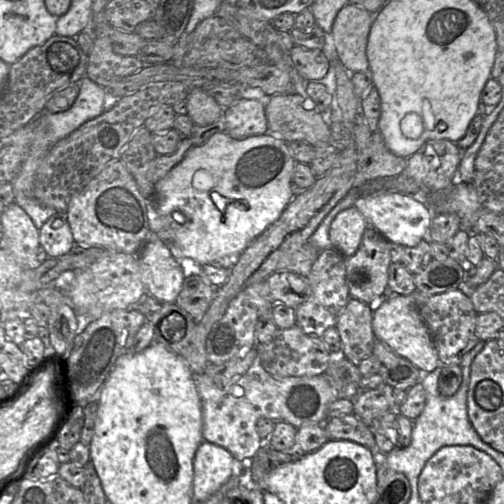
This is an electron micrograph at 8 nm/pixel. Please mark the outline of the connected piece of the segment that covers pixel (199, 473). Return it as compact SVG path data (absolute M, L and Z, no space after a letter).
M203 440L194 457L192 498L203 502L234 474L234 457L225 448Z

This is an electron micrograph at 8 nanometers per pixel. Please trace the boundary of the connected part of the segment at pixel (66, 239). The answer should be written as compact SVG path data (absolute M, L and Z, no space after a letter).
M57 213L50 217L39 233L40 245L43 246L49 258L69 254L75 246L66 213Z

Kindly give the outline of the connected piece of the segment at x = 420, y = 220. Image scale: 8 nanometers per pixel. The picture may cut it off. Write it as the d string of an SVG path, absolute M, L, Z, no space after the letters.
M377 190L357 198L353 206L362 213L369 226L376 229L389 242L403 247L415 247L428 237L431 212L425 204L411 196L394 191Z

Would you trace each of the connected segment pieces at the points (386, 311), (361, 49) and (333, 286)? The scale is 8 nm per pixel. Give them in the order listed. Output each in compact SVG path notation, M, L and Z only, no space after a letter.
M390 294L369 305L373 311L372 328L377 340L385 343L397 355L413 363L422 373L430 373L441 361L433 339L421 318L411 295Z
M350 3L336 15L331 34L338 59L346 70L361 72L369 68L366 46L372 23L371 13Z
M335 249L321 251L318 259L313 264L311 272L307 276L310 286L310 297L296 309L296 324L307 335L322 338L324 332L335 327L342 311L350 300L346 284L345 257Z

